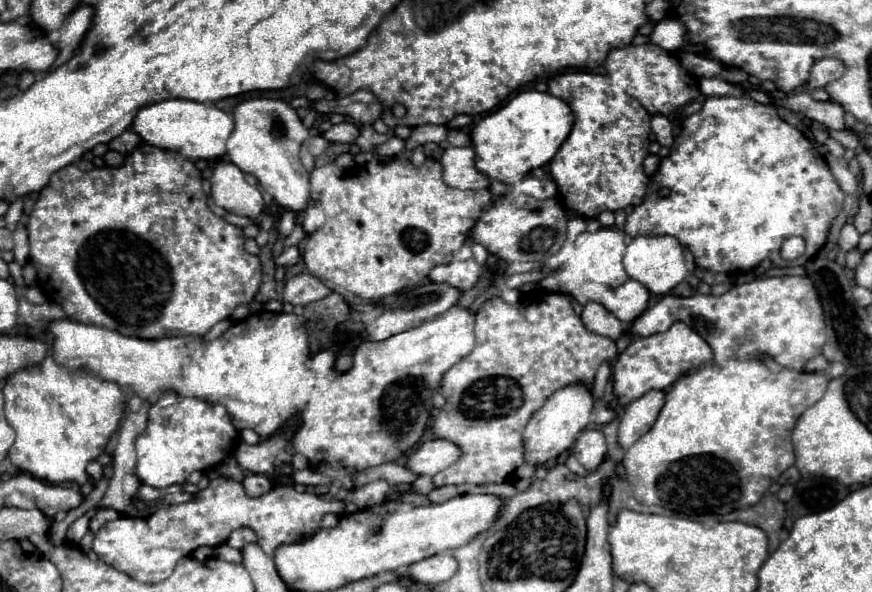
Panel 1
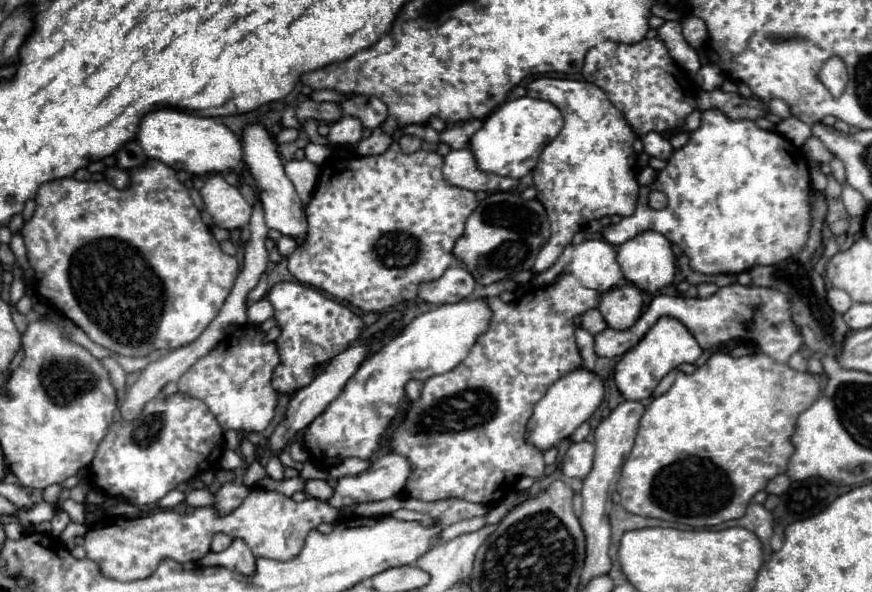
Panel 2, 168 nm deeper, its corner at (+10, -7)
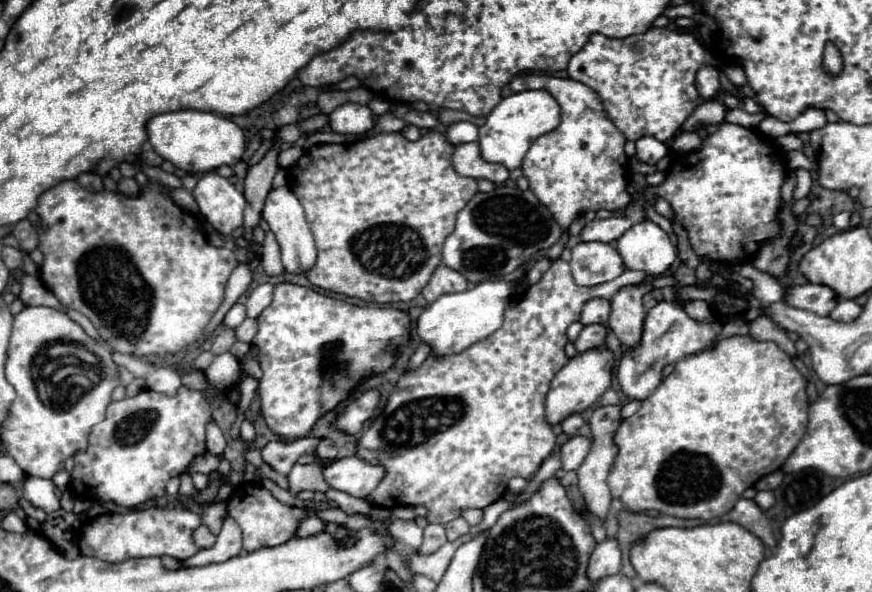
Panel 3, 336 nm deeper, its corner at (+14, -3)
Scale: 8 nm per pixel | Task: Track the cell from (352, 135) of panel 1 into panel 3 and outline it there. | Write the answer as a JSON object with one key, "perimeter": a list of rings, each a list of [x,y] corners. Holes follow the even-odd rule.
{"perimeter":[[[344,103],[330,113],[330,127],[336,133],[362,135],[374,127],[374,115],[366,105]]]}

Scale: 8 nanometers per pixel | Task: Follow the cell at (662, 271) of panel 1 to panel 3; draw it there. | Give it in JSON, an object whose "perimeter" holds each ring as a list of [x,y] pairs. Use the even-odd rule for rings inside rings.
{"perimeter":[[[648,219],[632,225],[616,241],[616,249],[628,269],[646,271],[652,277],[666,273],[676,259],[676,247],[668,233]]]}

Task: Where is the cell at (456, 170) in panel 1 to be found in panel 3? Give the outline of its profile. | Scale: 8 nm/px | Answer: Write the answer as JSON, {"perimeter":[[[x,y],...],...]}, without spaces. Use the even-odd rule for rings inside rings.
{"perimeter":[[[464,143],[456,145],[454,157],[452,157],[454,169],[464,177],[474,179],[488,179],[492,183],[504,183],[508,179],[508,169],[498,163],[488,163],[480,155],[478,143]]]}

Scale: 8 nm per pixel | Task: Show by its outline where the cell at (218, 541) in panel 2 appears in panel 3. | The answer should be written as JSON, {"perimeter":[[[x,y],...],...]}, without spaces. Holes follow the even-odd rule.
{"perimeter":[[[200,525],[196,531],[194,531],[194,543],[204,549],[204,547],[212,547],[216,541],[216,537],[210,533],[210,529],[206,529],[206,525]]]}

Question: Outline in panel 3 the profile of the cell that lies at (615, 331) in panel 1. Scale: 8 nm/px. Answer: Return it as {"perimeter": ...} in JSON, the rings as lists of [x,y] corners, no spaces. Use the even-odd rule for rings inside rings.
{"perimeter":[[[590,299],[584,309],[582,309],[582,317],[580,323],[582,325],[590,325],[590,323],[606,323],[610,315],[610,301],[608,299]]]}

